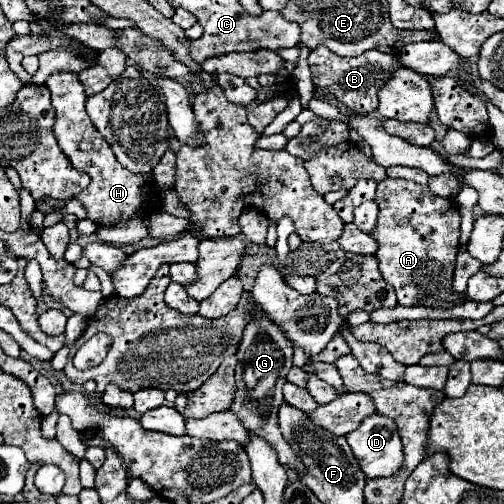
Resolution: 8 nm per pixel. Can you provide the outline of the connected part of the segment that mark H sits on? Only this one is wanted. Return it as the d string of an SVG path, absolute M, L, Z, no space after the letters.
M60 72L52 74L50 80L46 80L46 86L52 90L52 106L56 110L54 116L54 136L58 140L58 146L62 148L64 156L72 162L74 168L86 172L92 178L92 184L82 190L74 200L78 200L84 210L86 218L96 222L98 226L110 228L114 224L122 224L130 220L138 212L148 212L158 206L160 192L152 180L152 176L134 174L128 168L122 168L118 164L112 148L106 144L106 140L100 136L100 132L90 122L86 110L84 110L84 88L82 82L74 72Z

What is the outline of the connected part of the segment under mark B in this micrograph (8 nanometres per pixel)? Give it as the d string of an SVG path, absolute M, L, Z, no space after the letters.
M316 48L308 56L308 64L312 70L314 84L318 84L318 88L322 88L324 92L332 92L338 100L342 100L342 104L346 104L350 110L354 110L358 114L370 114L378 108L380 88L386 84L386 80L392 76L392 72L402 68L402 62L398 60L398 56L390 56L390 54L384 54L378 50L368 50L368 52L360 54L358 58L356 56L340 58L334 52L330 52L328 48Z

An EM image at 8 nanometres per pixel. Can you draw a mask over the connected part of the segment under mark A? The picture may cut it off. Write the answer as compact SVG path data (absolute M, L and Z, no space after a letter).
M384 178L378 182L376 188L376 204L380 208L378 224L372 232L372 238L378 242L378 264L382 276L388 284L394 286L398 304L402 306L422 306L426 300L440 300L446 304L460 304L458 300L462 294L456 294L452 288L454 278L454 264L456 254L460 250L460 214L454 200L444 200L432 194L428 188L420 192L420 184L412 180L398 180L398 178Z

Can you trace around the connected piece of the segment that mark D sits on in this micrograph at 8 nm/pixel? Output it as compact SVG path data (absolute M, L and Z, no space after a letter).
M372 414L346 438L366 478L386 478L400 470L404 452L394 420Z

